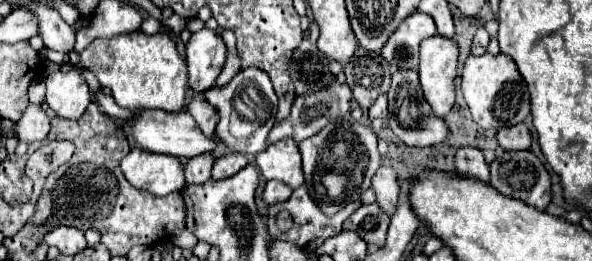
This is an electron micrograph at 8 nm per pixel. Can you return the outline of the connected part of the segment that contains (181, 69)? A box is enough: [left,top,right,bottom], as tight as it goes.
[81,31,187,113]

